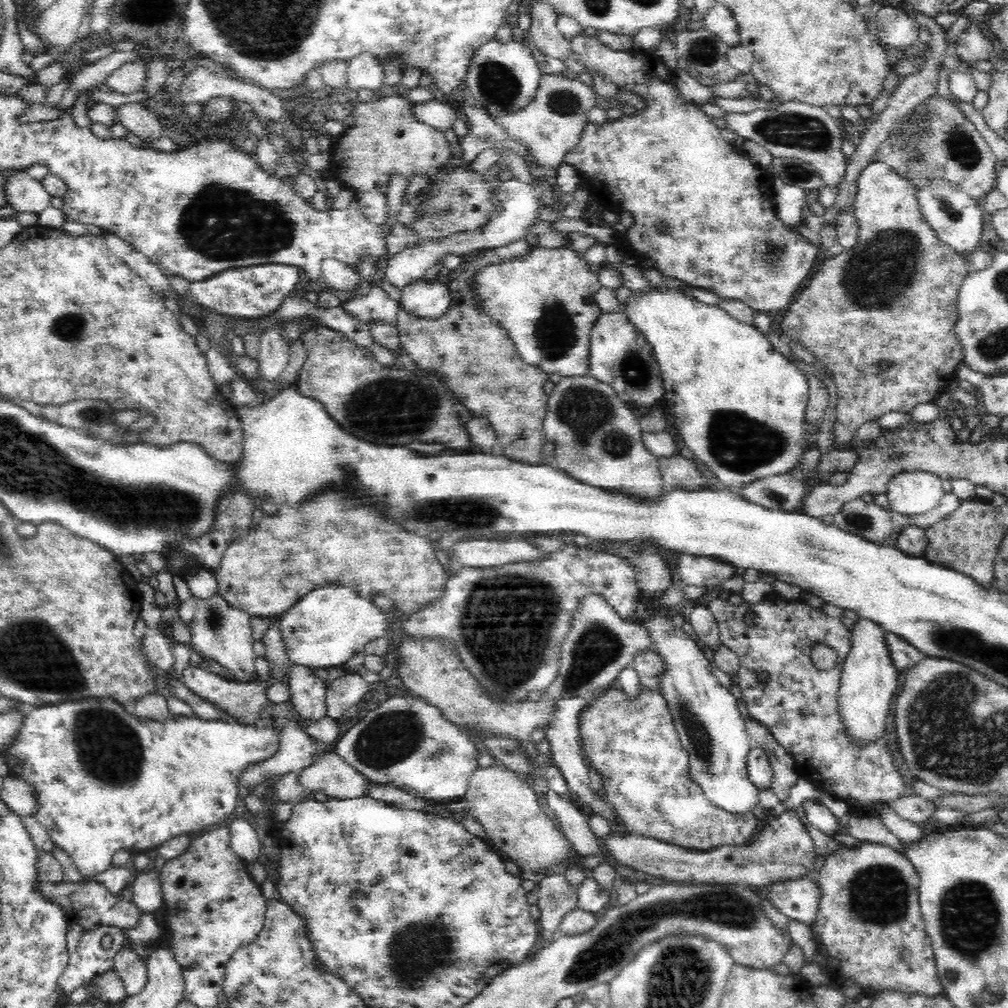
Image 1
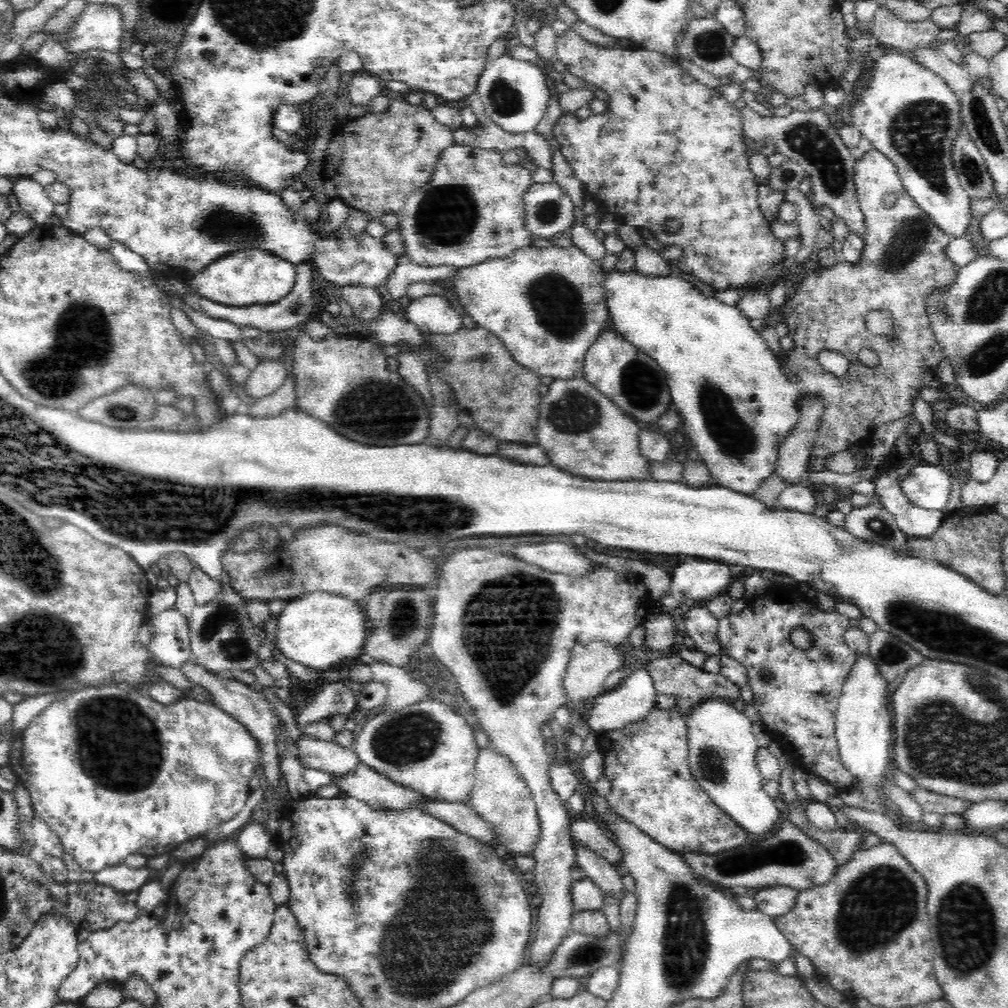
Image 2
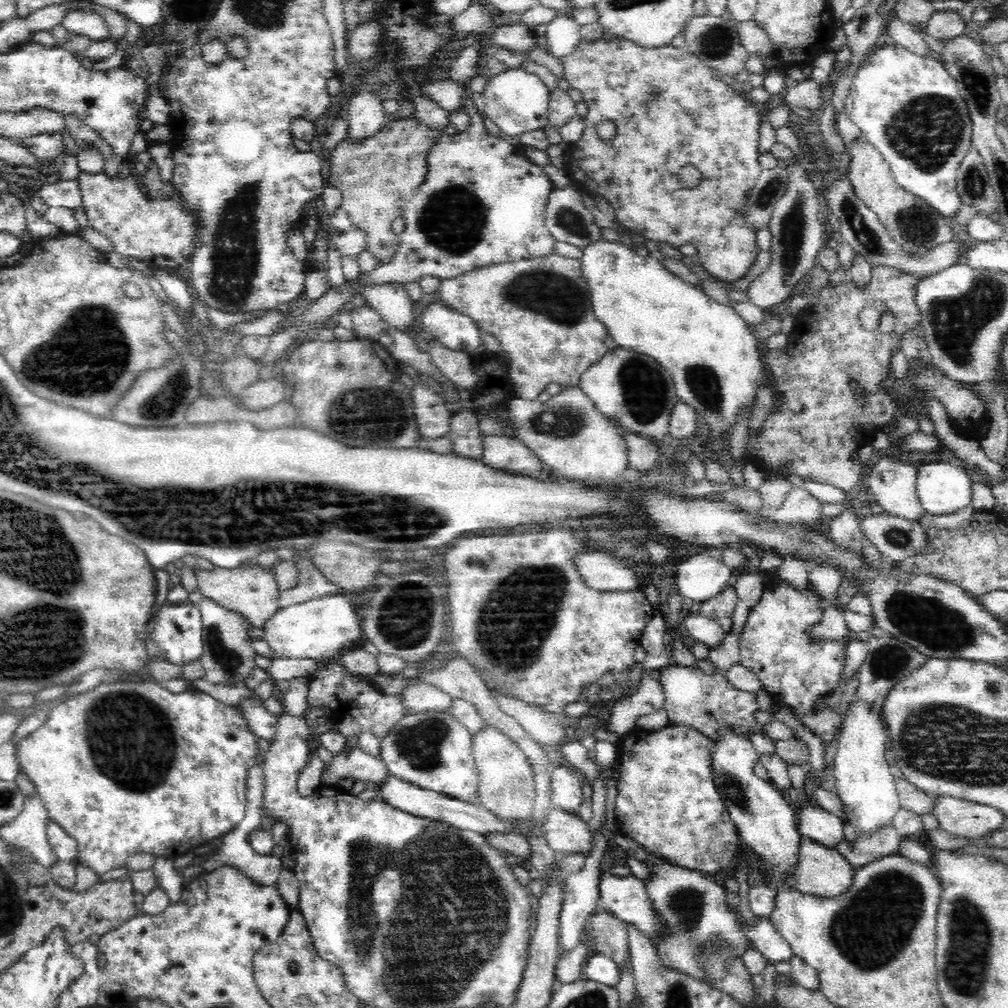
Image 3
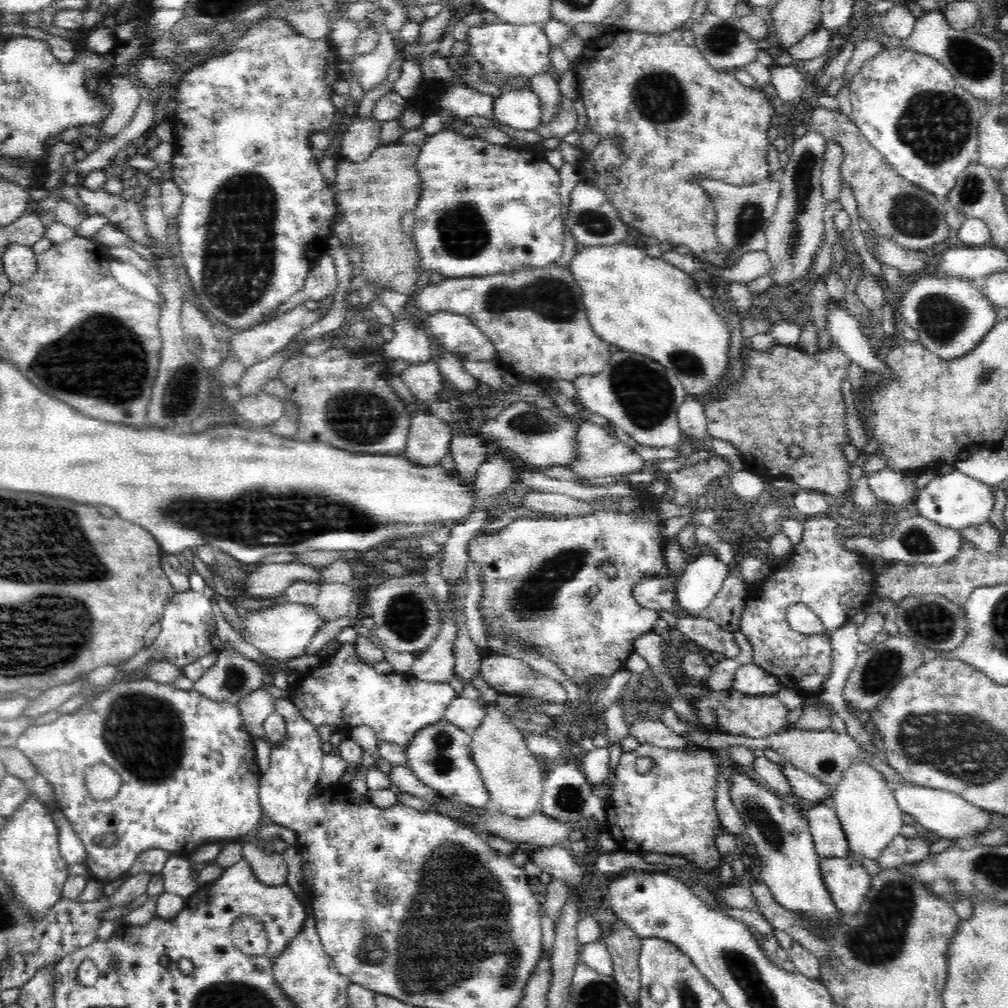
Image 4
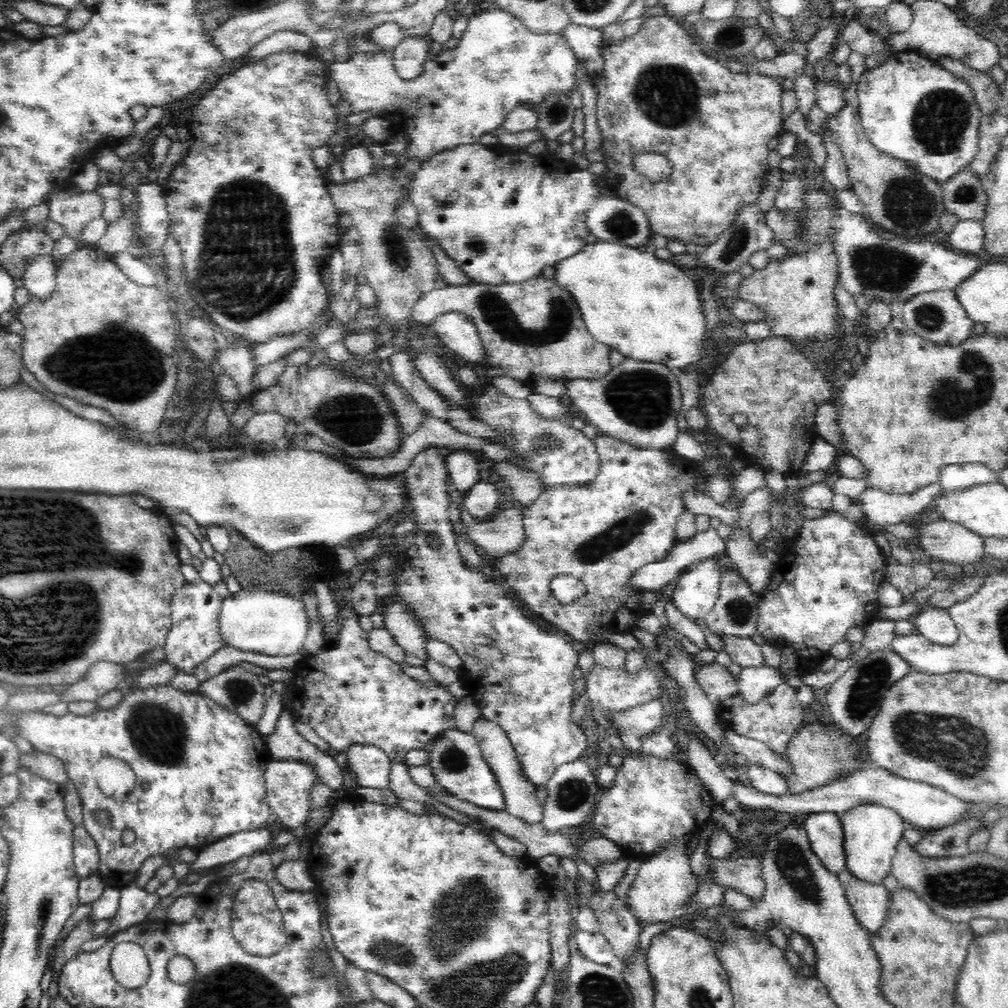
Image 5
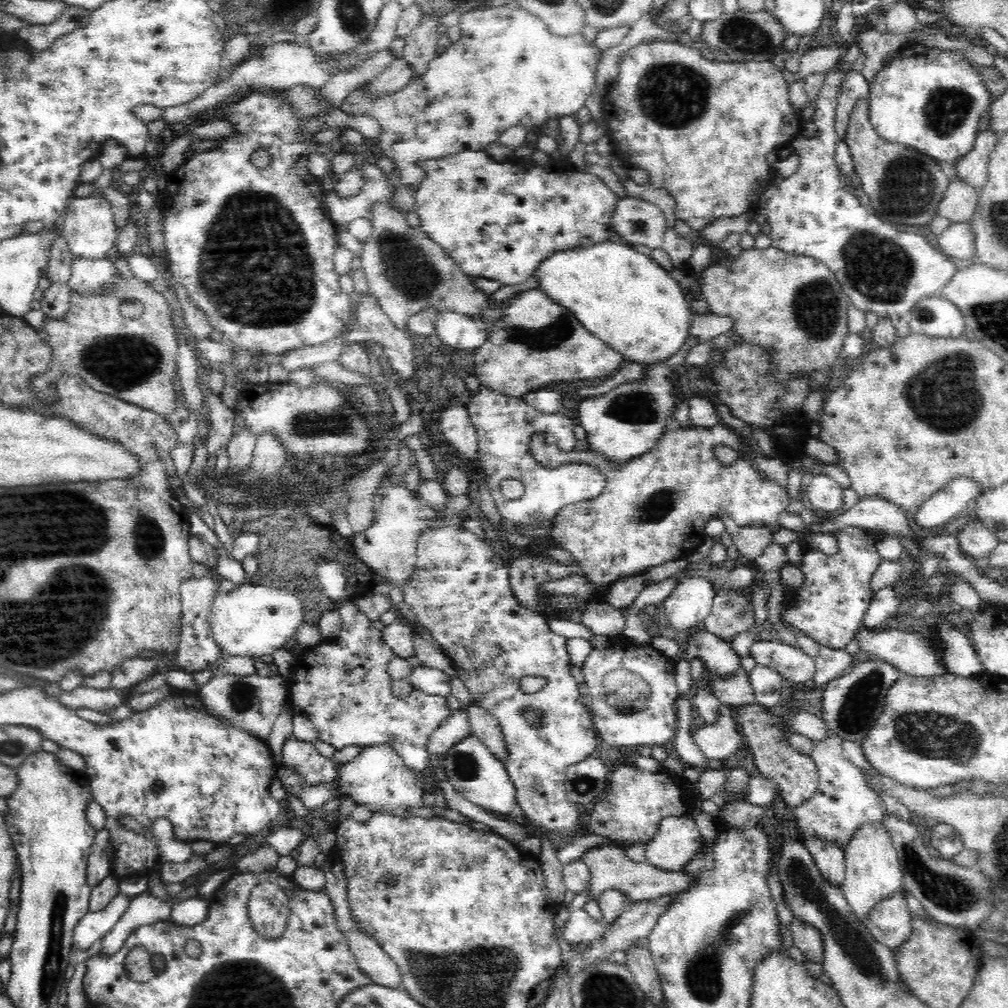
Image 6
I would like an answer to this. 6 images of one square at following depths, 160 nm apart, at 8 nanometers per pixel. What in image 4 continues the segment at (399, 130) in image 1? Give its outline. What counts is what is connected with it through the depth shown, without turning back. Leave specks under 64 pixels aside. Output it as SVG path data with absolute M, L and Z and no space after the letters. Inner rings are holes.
M398 140L392 145L378 146L364 162L350 162L342 158L337 166L335 182L329 186L329 190L334 194L335 205L343 212L345 221L350 224L350 238L358 253L362 255L360 274L367 282L375 282L385 286L387 290L406 295L414 290L423 271L417 266L421 257L412 235L401 230L402 220L408 213L414 212L421 196L422 181L415 167L419 150L418 145L402 145Z

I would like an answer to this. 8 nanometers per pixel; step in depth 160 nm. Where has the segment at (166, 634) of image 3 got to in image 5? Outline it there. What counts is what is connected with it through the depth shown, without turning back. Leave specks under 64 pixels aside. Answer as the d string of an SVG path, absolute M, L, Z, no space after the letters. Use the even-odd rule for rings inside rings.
M190 582L179 588L171 602L172 628L166 638L164 661L172 664L178 672L194 674L202 662L208 661L217 650L224 647L218 615L222 594L208 582Z

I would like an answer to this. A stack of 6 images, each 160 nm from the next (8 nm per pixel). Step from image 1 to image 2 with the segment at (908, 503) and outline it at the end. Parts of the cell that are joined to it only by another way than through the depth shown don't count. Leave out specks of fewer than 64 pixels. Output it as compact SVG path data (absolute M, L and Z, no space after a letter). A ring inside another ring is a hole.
M921 463L901 481L904 494L920 508L942 511L950 502L952 480L943 467Z

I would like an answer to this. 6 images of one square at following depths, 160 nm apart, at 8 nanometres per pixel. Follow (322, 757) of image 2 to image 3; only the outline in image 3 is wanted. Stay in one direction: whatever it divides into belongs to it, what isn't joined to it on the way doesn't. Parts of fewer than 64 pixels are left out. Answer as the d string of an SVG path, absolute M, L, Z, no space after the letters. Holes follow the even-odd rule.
M348 747L342 754L332 754L333 759L323 774L322 782L334 785L340 779L354 777L356 780L369 781L374 785L384 784L391 776L390 769L380 758L364 752L360 748Z

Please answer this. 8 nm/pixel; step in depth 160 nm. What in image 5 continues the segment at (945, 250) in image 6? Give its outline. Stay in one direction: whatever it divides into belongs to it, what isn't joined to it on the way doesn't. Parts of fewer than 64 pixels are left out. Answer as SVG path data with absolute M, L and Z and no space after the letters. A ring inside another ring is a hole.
M960 220L949 234L949 248L960 254L981 254L984 235L984 227L980 221Z

